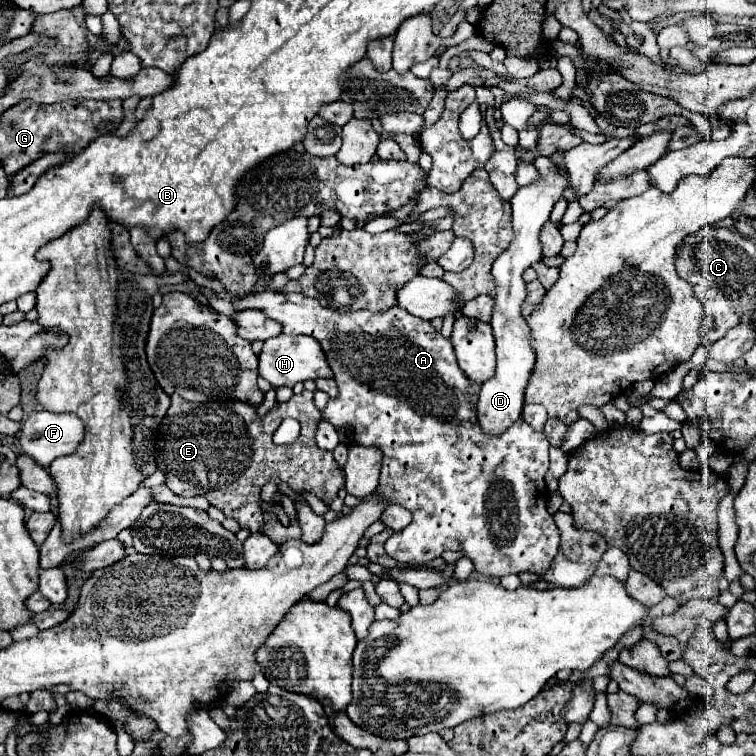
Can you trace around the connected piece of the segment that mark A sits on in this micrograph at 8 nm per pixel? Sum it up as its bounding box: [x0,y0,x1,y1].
[230,291,558,577]

